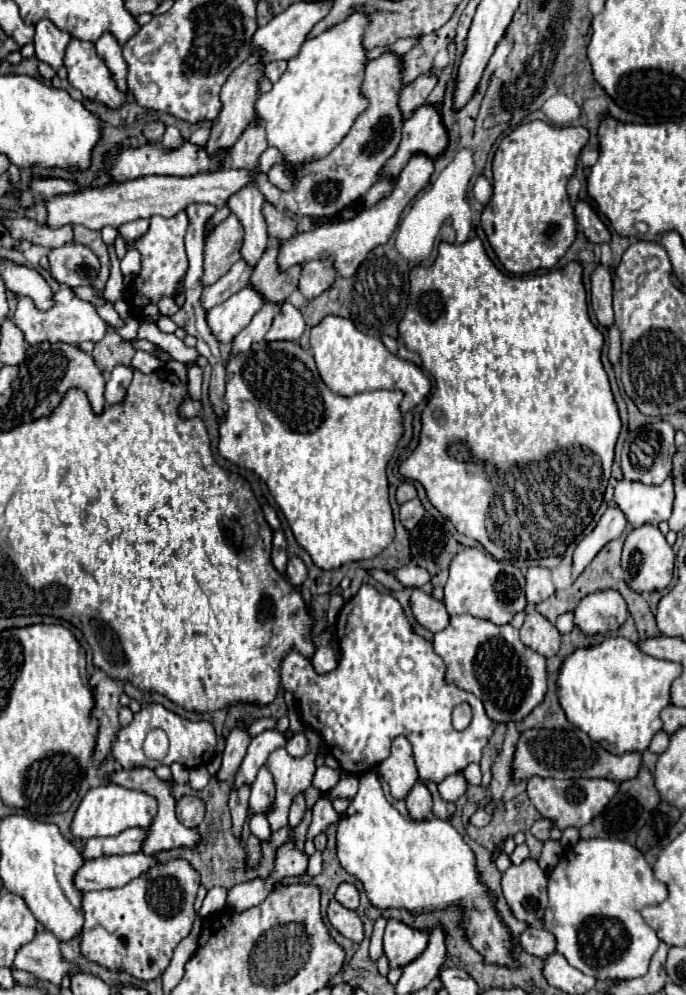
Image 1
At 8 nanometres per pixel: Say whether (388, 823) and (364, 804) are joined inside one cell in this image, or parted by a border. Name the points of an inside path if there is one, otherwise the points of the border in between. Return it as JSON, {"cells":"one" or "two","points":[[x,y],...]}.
{"cells":"one","points":[[376,815]]}

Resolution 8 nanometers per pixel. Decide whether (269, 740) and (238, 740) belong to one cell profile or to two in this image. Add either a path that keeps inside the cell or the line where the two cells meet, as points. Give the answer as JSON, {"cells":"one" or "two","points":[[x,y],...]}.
{"cells":"two","points":[[232,781],[246,756],[253,738]]}

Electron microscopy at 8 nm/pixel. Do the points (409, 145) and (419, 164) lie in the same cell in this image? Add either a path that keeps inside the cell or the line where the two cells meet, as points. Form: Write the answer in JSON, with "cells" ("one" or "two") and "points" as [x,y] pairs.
{"cells":"two","points":[[362,209],[373,207],[373,204],[376,204],[392,191],[391,178],[402,171],[412,155],[421,153],[435,158]]}

